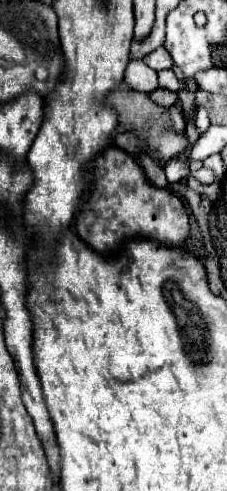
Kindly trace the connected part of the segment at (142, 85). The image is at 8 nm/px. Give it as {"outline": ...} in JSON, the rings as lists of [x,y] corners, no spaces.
{"outline":[[[130,60],[126,66],[124,80],[132,84],[132,88],[138,92],[150,92],[158,88],[156,72],[150,66],[146,66],[144,60]]]}

